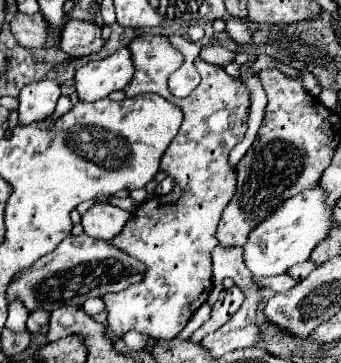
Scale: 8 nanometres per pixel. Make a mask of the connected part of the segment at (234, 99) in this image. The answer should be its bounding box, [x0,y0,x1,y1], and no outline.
[103,35,249,339]

